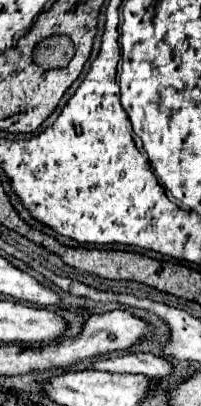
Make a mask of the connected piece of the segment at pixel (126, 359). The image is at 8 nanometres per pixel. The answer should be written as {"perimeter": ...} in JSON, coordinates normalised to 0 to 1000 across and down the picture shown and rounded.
{"perimeter":[[[612,872],[542,887],[483,887],[463,897],[473,911],[522,916],[592,916],[592,921],[711,921],[741,931],[801,931],[851,916],[851,897],[821,882],[761,877],[761,872]]]}

